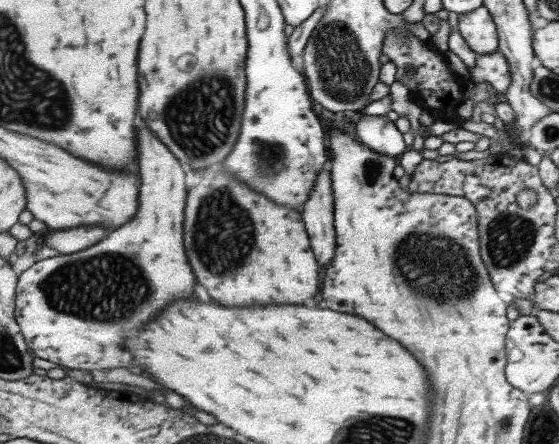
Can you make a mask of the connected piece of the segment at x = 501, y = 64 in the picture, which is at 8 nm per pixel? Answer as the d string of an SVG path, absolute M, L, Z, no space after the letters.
M497 50L490 54L476 55L474 66L468 72L472 82L478 82L480 86L488 82L496 92L502 93L509 88L509 63Z

